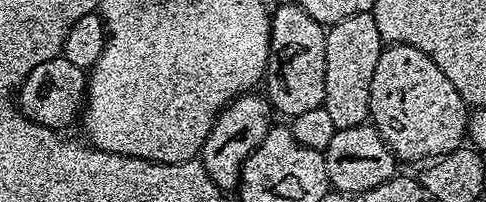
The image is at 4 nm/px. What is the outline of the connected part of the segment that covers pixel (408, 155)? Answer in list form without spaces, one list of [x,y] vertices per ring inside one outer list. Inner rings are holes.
[[[389,46],[381,52],[374,71],[374,83],[370,83],[370,121],[388,145],[388,150],[401,162],[424,161],[427,157],[447,159],[465,144],[470,129],[470,109],[462,95],[458,95],[454,83],[438,71],[429,57],[408,46]]]

